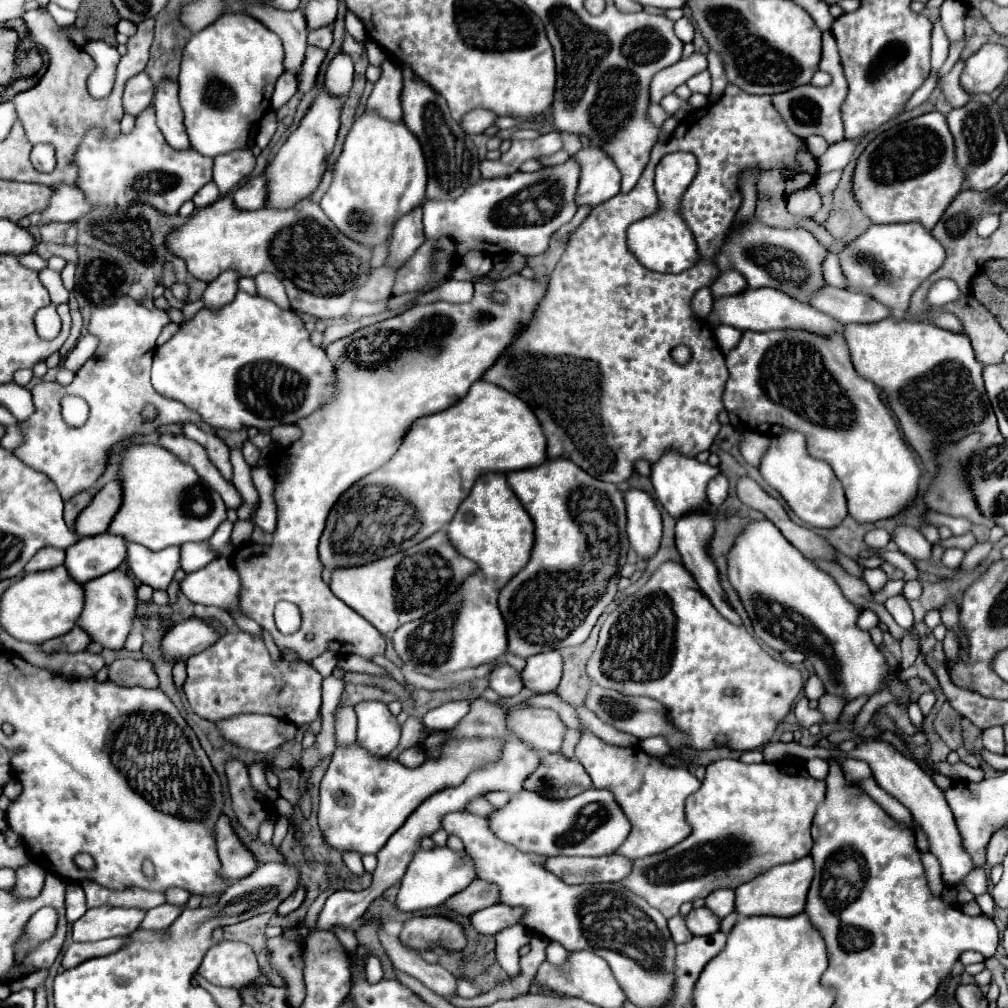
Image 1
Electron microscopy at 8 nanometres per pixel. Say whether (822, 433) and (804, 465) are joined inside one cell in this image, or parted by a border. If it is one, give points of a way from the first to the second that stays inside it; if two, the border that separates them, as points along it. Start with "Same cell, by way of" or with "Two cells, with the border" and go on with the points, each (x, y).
Two cells, with the border (778, 430), (798, 431), (805, 434), (808, 454), (818, 460), (827, 462), (832, 467), (845, 492), (847, 515)

